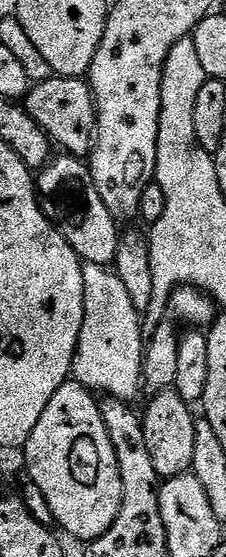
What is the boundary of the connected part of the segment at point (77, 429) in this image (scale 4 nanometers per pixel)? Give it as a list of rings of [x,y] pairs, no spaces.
[[[68,381],[52,393],[52,401],[48,401],[48,409],[40,413],[40,421],[36,421],[36,429],[32,429],[26,438],[26,475],[28,479],[40,487],[48,509],[51,510],[54,523],[62,526],[74,539],[89,541],[98,539],[116,521],[116,513],[120,513],[122,486],[120,485],[120,469],[116,461],[116,453],[112,449],[112,441],[108,441],[108,429],[104,429],[104,417],[100,417],[99,400],[95,392],[89,391],[83,383]]]

